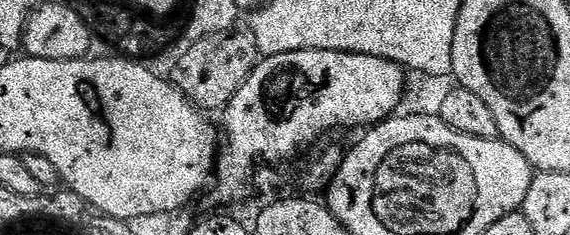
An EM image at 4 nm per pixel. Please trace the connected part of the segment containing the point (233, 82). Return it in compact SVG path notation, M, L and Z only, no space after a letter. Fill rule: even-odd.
M228 31L214 33L194 47L189 47L183 57L178 58L180 86L185 87L185 92L196 106L203 111L220 111L230 100L234 99L239 88L249 79L255 66L261 60L259 44L255 42L250 32Z

